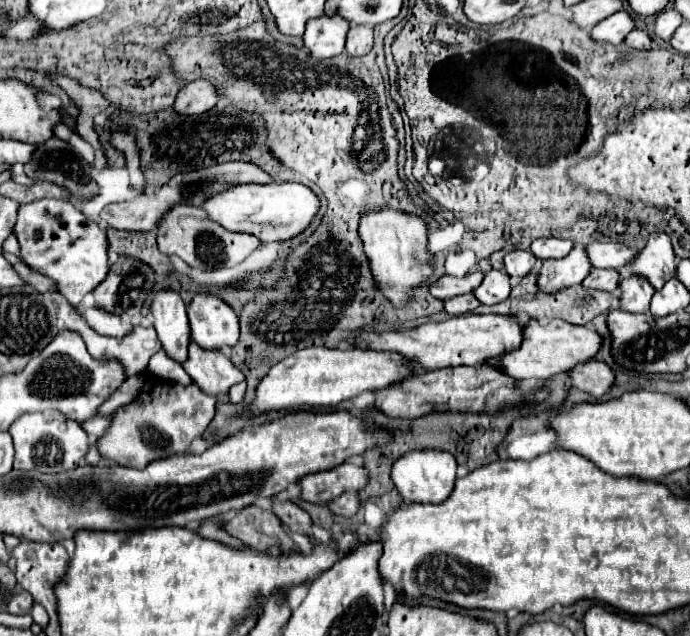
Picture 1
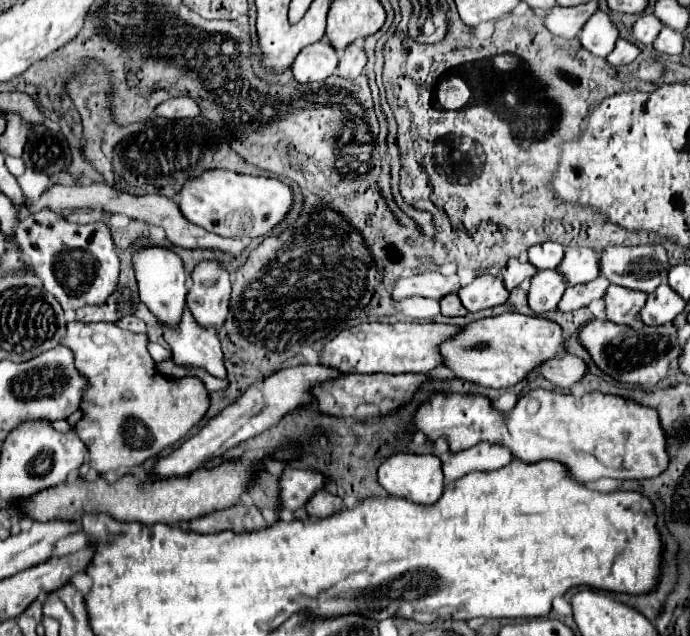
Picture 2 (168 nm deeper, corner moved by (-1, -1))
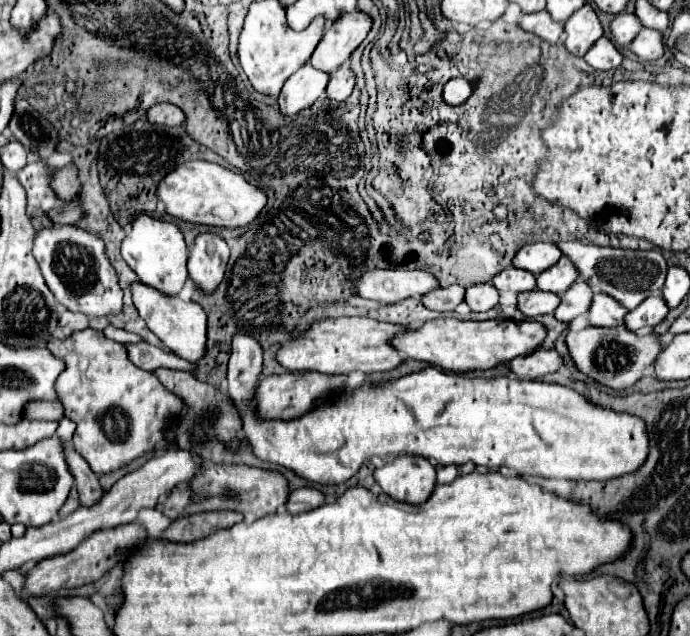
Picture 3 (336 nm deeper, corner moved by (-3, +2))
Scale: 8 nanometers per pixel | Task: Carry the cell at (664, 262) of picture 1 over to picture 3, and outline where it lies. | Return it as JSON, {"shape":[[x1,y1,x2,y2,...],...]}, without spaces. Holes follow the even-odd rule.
{"shape":[[560,242,558,248,576,264,576,268,580,270,580,280,586,280,594,290,610,294,628,310,636,308,646,296,660,294,668,272,668,264,658,250,622,250,582,242]]}

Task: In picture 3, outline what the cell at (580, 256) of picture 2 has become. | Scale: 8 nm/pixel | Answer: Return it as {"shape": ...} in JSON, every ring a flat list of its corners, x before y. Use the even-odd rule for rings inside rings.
{"shape":[[562,256,552,268,544,270,536,278,536,288,564,294,576,280,578,280,578,268,574,268,574,264,570,264,570,260]]}

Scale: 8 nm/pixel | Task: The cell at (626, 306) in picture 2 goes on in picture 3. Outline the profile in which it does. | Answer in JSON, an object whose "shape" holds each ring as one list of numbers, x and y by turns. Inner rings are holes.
{"shape":[[596,292,592,306,590,306,588,322,590,326,606,326,606,328,622,326,626,312,628,310,622,308,618,300,610,300,610,296,606,296,604,292]]}

